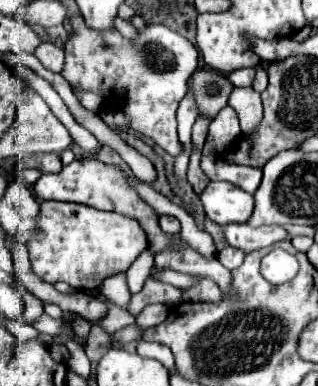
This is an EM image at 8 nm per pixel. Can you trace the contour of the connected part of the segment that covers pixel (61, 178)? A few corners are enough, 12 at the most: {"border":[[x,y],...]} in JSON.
{"border":[[74,160],[34,184],[38,200],[136,218],[158,254],[180,240],[158,224],[124,170]]}

